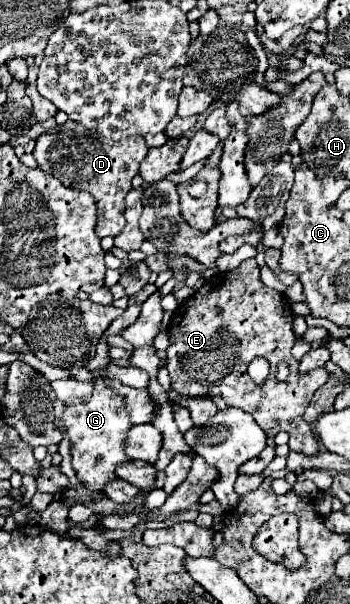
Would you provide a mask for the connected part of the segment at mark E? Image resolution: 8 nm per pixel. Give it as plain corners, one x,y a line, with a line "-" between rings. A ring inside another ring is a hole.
253,259
241,263
235,271
211,277
185,301
185,305
181,305
181,309
177,309
167,333
167,369
175,391
187,397
223,397
227,405
251,413
269,437
287,431
291,451
303,455
319,451
319,441
315,439
311,425
303,421
303,413
311,403
313,393
327,383
329,373
323,367
299,375
299,361
291,357
291,347
295,345
293,309
285,295
263,285
259,267
-
255,357
265,357
271,365
269,377
263,383
253,383
247,373
247,365
-
279,361
287,361
291,369
285,381
275,377

